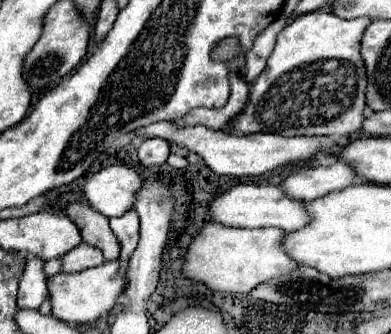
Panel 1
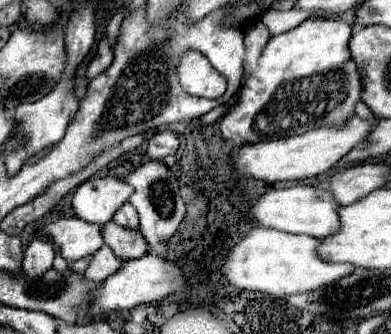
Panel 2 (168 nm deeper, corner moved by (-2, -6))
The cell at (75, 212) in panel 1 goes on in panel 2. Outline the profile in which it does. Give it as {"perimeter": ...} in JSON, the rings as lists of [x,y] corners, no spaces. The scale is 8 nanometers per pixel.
{"perimeter":[[[106,222],[102,226],[102,238],[104,244],[108,244],[120,260],[142,258],[146,254],[146,240],[142,238],[142,234],[132,230],[122,230],[114,222]]]}

